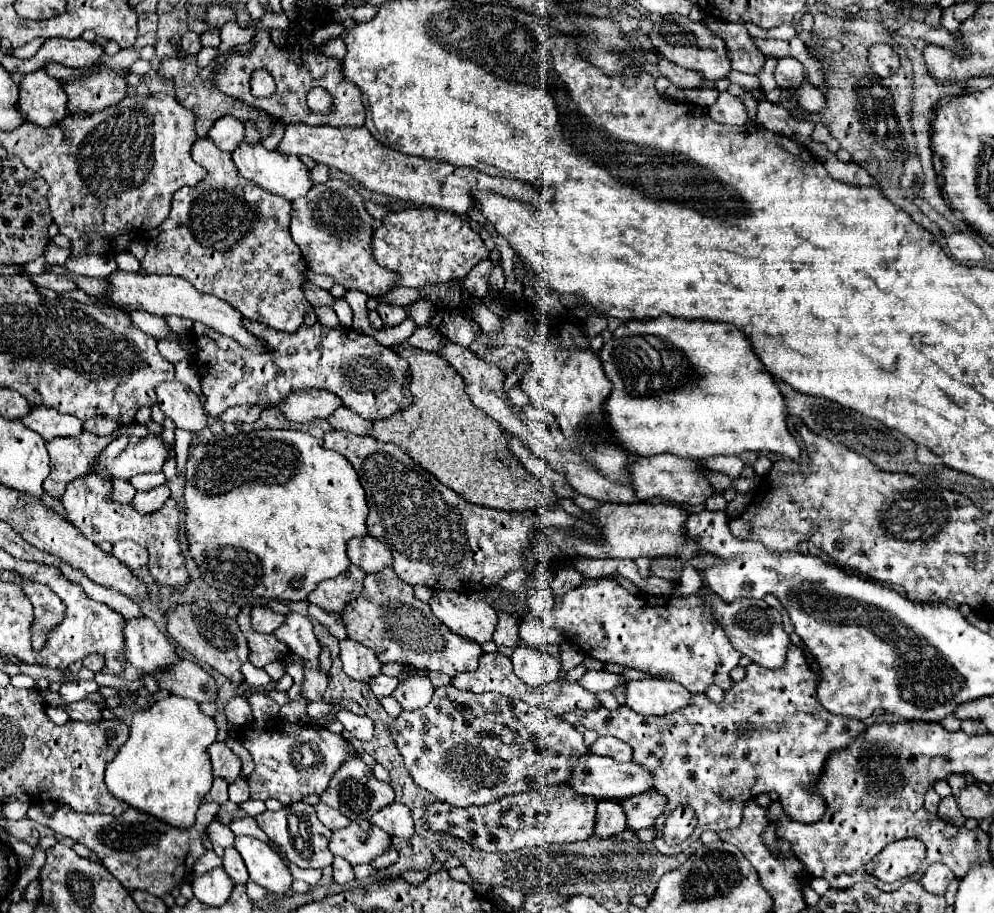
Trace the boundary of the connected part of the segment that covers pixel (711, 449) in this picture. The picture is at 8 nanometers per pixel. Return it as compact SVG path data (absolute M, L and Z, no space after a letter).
M671 316L627 320L603 344L599 358L607 378L613 382L611 396L605 402L605 424L613 438L637 456L647 458L667 452L679 458L707 460L709 456L739 456L753 450L779 452L799 462L801 450L787 428L787 398L751 348L749 336L735 326L681 322Z

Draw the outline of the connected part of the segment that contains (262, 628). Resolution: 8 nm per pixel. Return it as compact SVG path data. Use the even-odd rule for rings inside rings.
M255 606L253 612L251 612L251 624L257 632L275 632L281 624L285 622L285 616L283 614L277 614L277 612L271 612L269 608L261 608L261 606Z

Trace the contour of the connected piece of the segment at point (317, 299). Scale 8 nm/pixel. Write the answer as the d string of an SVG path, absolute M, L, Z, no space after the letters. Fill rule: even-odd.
M305 284L305 294L307 294L307 300L313 304L313 306L333 306L333 302L335 302L335 298L331 296L331 292L329 290L323 290L323 288L319 288L319 286L315 286L315 284Z

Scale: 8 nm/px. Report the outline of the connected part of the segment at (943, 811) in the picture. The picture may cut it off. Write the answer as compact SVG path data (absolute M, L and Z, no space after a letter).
M947 796L939 802L939 812L937 814L939 814L939 818L943 818L945 822L951 822L953 826L961 826L965 822L965 818L963 818L963 814L961 814L953 796Z

